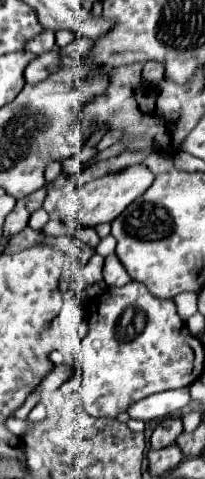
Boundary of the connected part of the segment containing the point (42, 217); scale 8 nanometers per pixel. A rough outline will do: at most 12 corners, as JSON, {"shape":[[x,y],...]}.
{"shape":[[39,209],[31,215],[29,227],[43,229],[49,221],[47,211]]}

